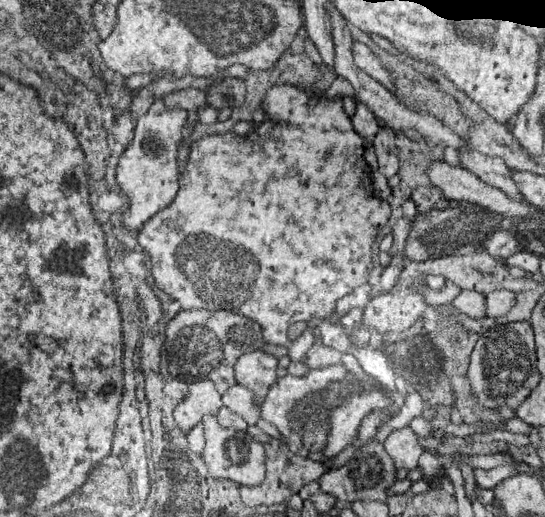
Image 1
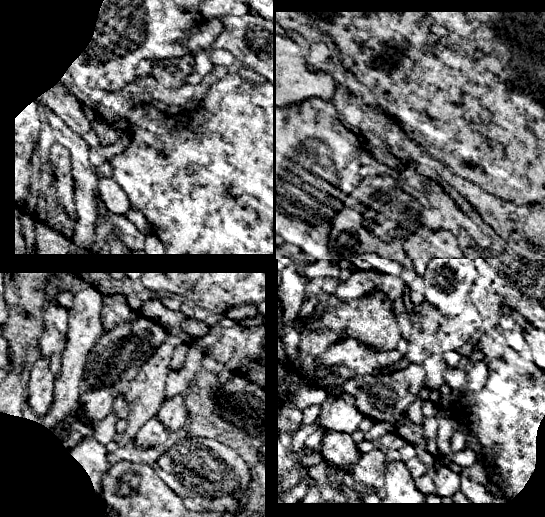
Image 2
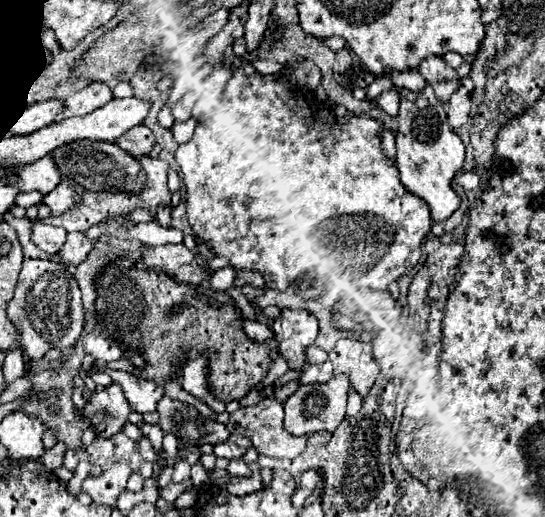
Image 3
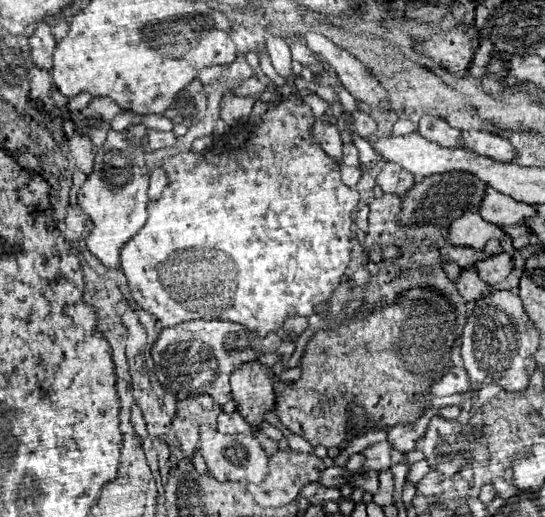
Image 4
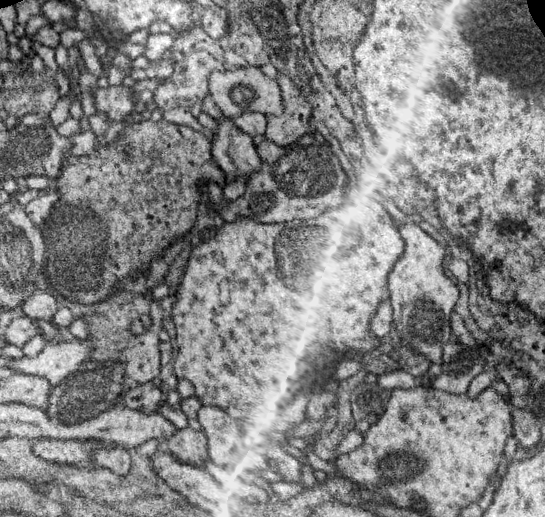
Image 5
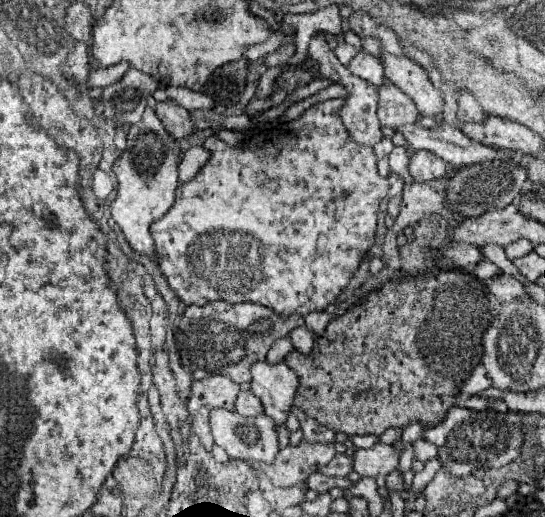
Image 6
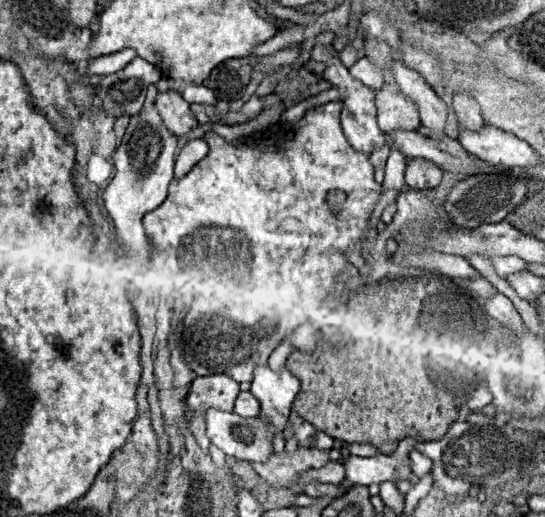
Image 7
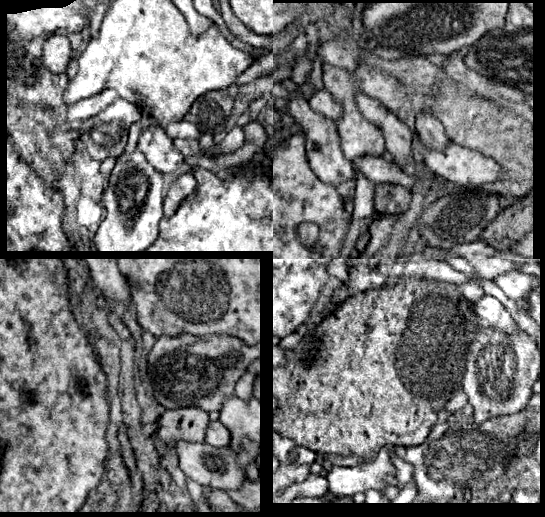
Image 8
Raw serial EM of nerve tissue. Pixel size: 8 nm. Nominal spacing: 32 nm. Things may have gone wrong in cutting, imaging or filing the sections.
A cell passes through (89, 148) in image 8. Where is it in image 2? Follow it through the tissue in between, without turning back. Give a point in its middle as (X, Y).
(233, 1)

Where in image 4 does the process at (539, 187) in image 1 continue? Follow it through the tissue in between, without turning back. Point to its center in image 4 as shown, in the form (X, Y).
(489, 144)

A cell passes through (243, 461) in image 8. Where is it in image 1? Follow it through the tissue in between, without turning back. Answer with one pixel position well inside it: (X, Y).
(256, 371)

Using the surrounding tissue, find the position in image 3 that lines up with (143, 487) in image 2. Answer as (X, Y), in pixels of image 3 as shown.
(3, 260)

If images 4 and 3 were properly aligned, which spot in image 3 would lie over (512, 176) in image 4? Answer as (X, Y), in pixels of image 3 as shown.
(20, 146)

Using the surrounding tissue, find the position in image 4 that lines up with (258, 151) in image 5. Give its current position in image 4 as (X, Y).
(230, 395)

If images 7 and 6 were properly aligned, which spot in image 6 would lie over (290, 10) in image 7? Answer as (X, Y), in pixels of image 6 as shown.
(282, 11)

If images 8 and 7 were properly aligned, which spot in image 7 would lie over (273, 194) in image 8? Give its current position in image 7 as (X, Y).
(304, 158)

